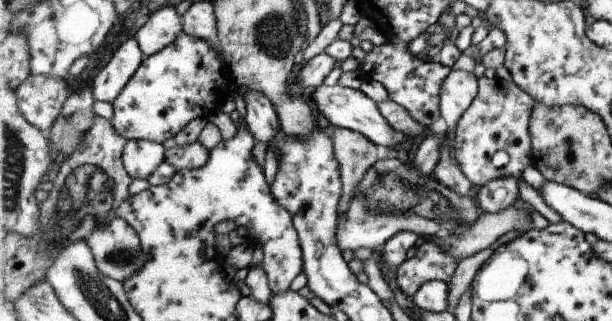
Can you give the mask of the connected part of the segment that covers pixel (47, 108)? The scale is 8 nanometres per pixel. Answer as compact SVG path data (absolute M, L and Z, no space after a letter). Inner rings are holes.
M30 75L17 87L19 110L34 126L51 130L67 102L67 80L48 75Z

